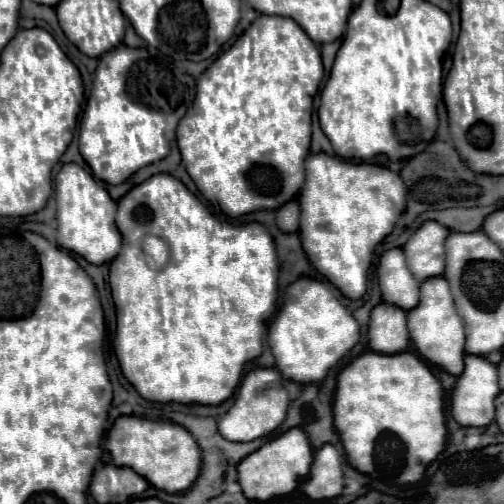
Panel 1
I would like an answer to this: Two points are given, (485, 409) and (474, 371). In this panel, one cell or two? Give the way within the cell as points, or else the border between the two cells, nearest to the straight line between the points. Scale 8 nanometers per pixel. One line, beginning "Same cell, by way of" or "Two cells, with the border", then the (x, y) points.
Same cell, by way of (479, 390)

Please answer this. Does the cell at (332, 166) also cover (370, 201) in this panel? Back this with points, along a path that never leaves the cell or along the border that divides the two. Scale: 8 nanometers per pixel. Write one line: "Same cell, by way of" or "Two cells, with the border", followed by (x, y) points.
Same cell, by way of (345, 194)

